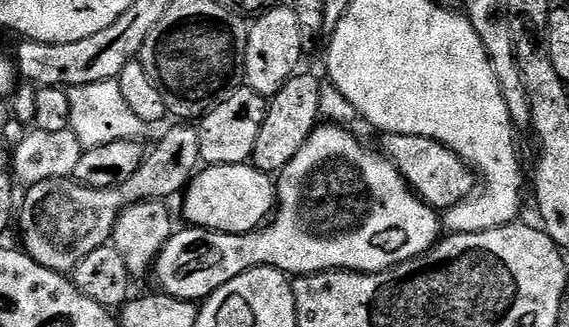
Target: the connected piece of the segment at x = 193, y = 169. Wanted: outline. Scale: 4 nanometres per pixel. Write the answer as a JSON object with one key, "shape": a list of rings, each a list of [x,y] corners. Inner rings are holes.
{"shape":[[[178,125],[174,127],[158,143],[158,148],[154,152],[147,154],[143,158],[140,169],[124,181],[124,185],[119,187],[109,187],[108,189],[96,189],[95,187],[86,187],[79,183],[77,179],[49,179],[39,183],[29,184],[25,188],[26,196],[21,196],[20,210],[16,215],[16,227],[22,230],[22,243],[26,254],[32,256],[40,265],[44,265],[53,271],[63,273],[73,272],[74,267],[88,253],[93,253],[95,249],[107,246],[111,242],[114,226],[120,217],[120,213],[126,207],[134,203],[141,203],[143,199],[156,199],[159,201],[170,201],[173,195],[181,196],[186,188],[190,186],[194,176],[198,174],[203,166],[202,153],[200,149],[200,137],[198,128],[194,125]]]}

